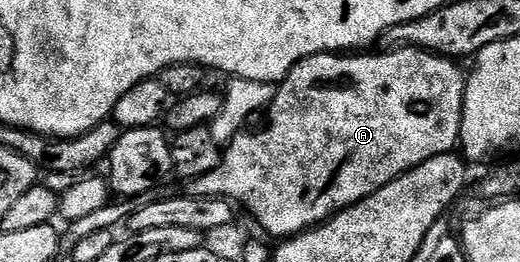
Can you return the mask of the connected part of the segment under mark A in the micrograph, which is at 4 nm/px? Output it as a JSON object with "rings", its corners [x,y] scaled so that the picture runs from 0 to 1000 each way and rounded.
{"rings":[[[771,176],[756,183],[750,206],[710,206],[717,198],[687,198],[677,214],[658,214],[648,198],[608,206],[585,221],[558,275],[556,294],[533,328],[533,359],[523,405],[515,408],[517,485],[512,496],[473,489],[446,527],[431,561],[425,618],[406,656],[381,679],[362,683],[352,710],[354,737],[367,748],[398,748],[400,756],[437,756],[454,775],[465,771],[485,802],[481,813],[512,897],[515,889],[531,916],[554,916],[587,878],[617,859],[631,832],[642,832],[654,802],[683,782],[690,763],[729,733],[752,687],[775,672],[785,649],[796,649],[806,626],[829,611],[846,588],[865,584],[881,553],[887,519],[887,462],[890,458],[890,397],[894,393],[896,271],[887,271],[877,233],[846,206],[827,206],[806,176]]]}

